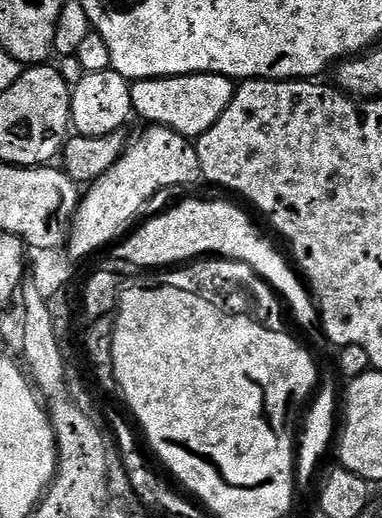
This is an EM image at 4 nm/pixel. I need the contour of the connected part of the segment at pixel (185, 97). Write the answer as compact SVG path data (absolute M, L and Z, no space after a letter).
M171 75L165 79L137 79L131 84L132 89L132 110L137 116L139 114L148 125L158 127L169 127L180 135L199 137L226 113L226 105L230 105L232 92L234 90L233 80L227 79L224 75Z

